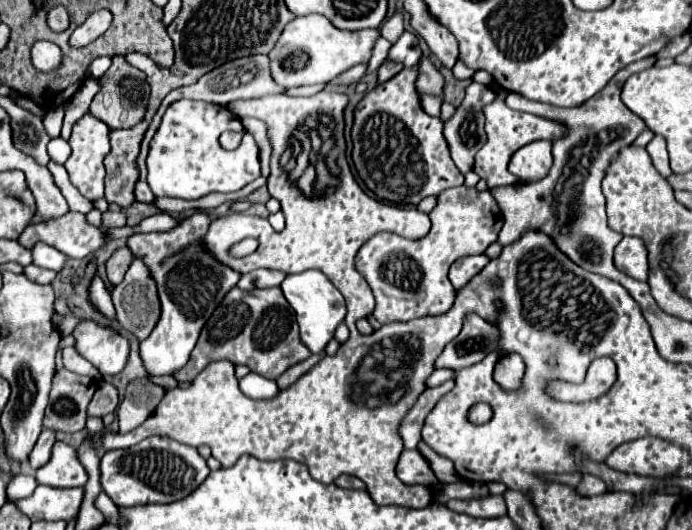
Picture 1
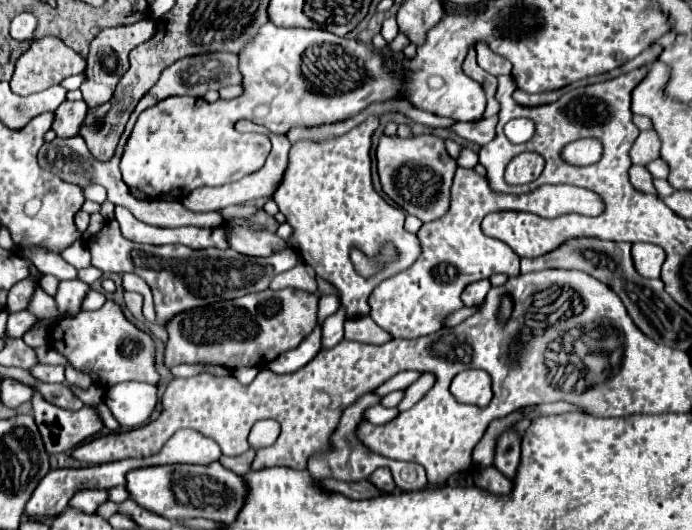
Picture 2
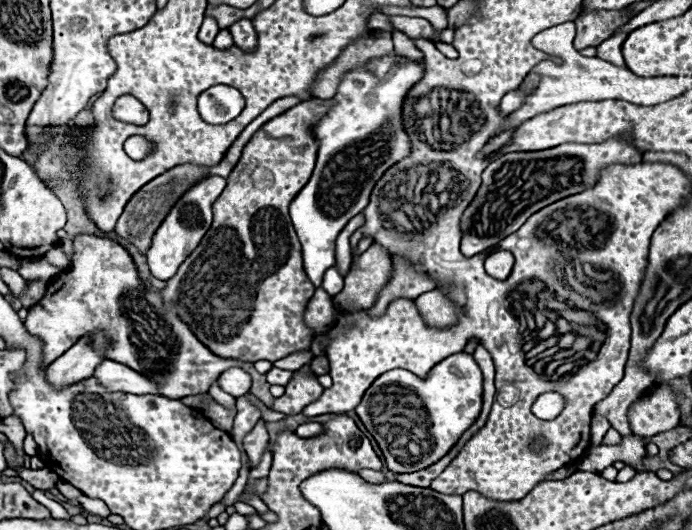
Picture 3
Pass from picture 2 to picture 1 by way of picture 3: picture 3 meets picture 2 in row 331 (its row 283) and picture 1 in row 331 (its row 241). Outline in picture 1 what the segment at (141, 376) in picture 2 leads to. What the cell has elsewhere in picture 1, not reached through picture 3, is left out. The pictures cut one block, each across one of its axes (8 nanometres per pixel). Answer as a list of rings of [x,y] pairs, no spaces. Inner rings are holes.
[[[80,322],[74,328],[76,350],[82,358],[98,368],[102,376],[120,374],[128,360],[128,340],[114,330],[94,322]]]

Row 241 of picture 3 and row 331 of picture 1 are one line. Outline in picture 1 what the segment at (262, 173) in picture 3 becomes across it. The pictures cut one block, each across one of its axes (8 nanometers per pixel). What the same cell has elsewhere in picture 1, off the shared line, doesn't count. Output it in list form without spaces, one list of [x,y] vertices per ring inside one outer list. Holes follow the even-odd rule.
[[[232,288],[202,328],[200,340],[190,356],[190,362],[182,370],[178,370],[174,378],[178,382],[194,380],[210,362],[230,360],[232,364],[246,364],[252,372],[278,380],[278,376],[282,376],[288,368],[310,358],[310,354],[312,352],[302,344],[298,336],[294,310],[288,306],[280,288],[252,292]]]

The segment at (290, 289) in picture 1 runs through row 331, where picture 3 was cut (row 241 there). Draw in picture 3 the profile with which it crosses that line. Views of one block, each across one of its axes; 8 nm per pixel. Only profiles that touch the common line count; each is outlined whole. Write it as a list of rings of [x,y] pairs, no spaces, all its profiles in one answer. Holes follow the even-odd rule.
[[[394,52],[372,60],[368,66],[352,70],[342,78],[334,106],[316,124],[314,136],[320,142],[316,168],[310,182],[290,204],[292,224],[302,244],[304,270],[316,288],[322,284],[324,272],[336,264],[336,238],[342,228],[366,208],[380,176],[410,154],[410,140],[402,126],[400,108],[406,92],[422,76],[422,62],[402,60]]]

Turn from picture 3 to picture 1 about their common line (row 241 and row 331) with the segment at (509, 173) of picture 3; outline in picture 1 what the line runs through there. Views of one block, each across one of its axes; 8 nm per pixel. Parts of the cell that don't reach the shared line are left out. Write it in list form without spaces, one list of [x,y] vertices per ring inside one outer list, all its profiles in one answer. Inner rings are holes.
[[[472,314],[462,332],[444,348],[436,360],[438,368],[450,368],[454,372],[482,362],[492,350],[500,348],[500,328],[488,320]]]

